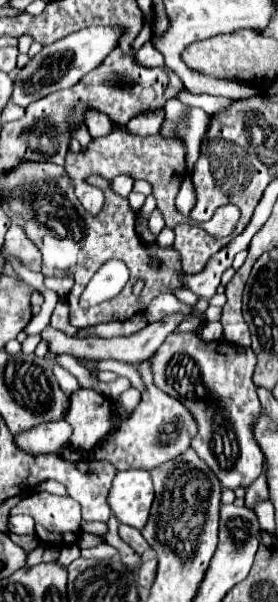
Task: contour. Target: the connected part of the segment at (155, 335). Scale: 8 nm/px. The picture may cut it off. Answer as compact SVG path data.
M166 317L164 321L158 323L150 323L144 329L140 329L138 333L130 335L130 337L114 337L114 339L102 339L102 337L68 337L61 331L55 330L52 327L46 327L42 331L42 339L48 343L48 349L52 354L71 354L80 360L108 360L118 359L118 361L126 361L126 363L138 363L148 359L158 345L164 341L164 337L168 337L174 327L184 321L184 317Z

